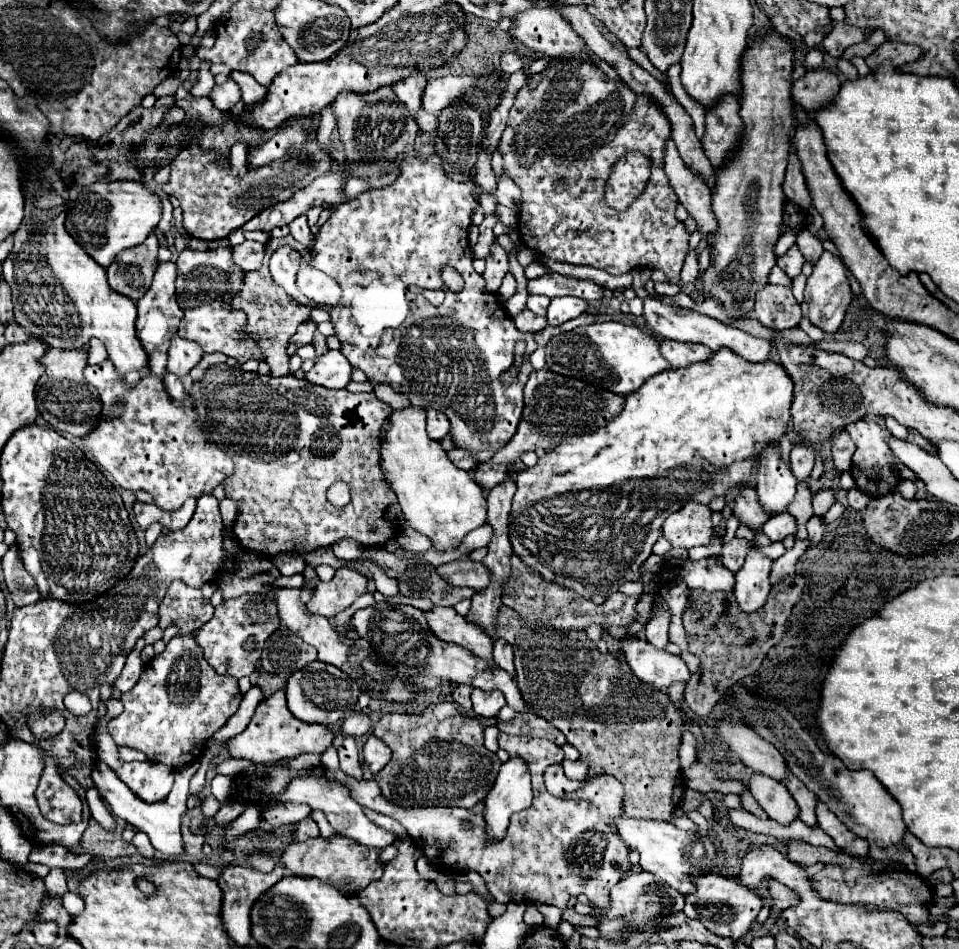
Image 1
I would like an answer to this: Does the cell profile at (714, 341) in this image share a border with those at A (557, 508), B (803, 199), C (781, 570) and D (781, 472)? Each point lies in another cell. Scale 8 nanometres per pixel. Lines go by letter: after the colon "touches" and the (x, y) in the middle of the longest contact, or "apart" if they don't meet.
A: touches (740, 354)
B: apart
C: apart
D: apart

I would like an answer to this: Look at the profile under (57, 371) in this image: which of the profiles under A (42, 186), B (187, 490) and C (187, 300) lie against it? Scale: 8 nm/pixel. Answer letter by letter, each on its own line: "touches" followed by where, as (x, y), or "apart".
A: touches (65, 348)
B: touches (100, 401)
C: apart

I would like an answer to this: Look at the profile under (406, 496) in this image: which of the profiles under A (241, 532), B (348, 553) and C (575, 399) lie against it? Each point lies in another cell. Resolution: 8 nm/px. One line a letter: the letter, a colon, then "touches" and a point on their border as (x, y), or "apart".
A: touches (380, 459)
B: apart
C: touches (477, 482)

